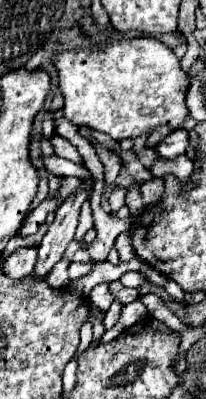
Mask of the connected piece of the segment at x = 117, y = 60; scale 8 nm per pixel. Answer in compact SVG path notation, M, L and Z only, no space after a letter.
M70 25L60 35L54 65L64 97L64 117L78 127L86 125L108 133L114 141L136 139L162 125L174 131L188 117L186 93L190 77L180 67L174 51L154 37L112 39L106 47L90 49L80 29Z

